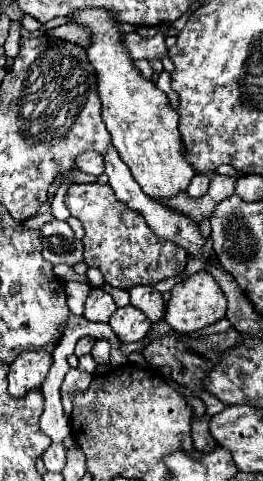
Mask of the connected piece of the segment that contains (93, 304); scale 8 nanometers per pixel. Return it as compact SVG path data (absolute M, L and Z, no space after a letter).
M93 287L87 301L85 301L85 313L83 317L89 321L103 321L107 323L109 317L113 315L113 311L117 309L113 297L109 293L105 293L99 287Z

